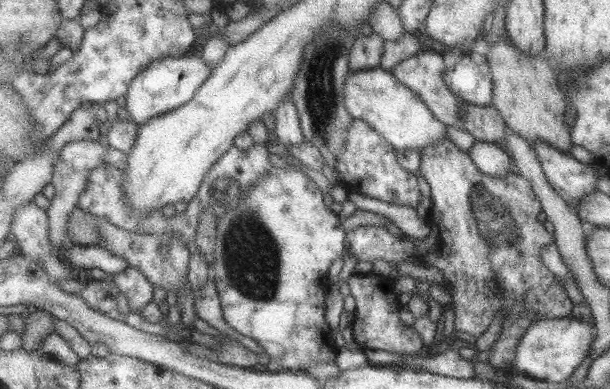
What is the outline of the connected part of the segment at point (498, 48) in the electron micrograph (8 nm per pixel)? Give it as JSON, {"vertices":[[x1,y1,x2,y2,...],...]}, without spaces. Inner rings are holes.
{"vertices":[[505,31,492,47,487,47,485,57,493,80,491,106,502,116,505,126,529,143,539,140,560,152,570,154,568,150,573,142,571,127,564,119,564,92,545,57,542,54,524,56,511,43]]}

